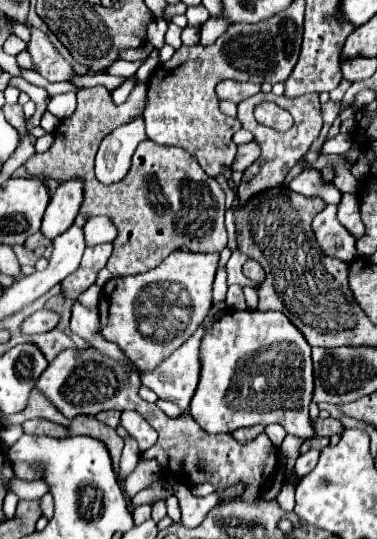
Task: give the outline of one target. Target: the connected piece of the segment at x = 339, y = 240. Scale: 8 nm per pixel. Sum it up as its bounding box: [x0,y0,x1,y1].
[311,205,357,263]

